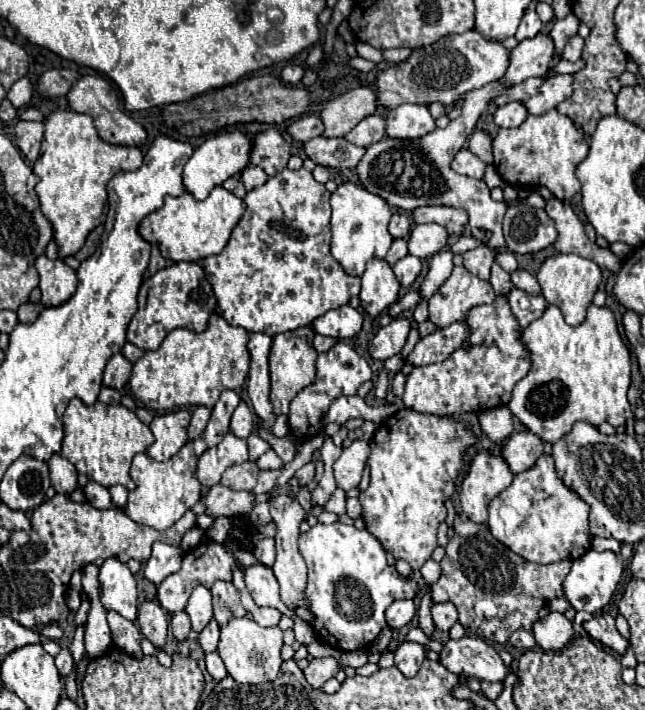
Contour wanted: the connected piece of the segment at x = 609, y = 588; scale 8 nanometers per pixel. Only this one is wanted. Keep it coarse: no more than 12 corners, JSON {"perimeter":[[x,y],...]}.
{"perimeter":[[589,549],[563,581],[573,609],[595,613],[611,601],[623,563]]}

